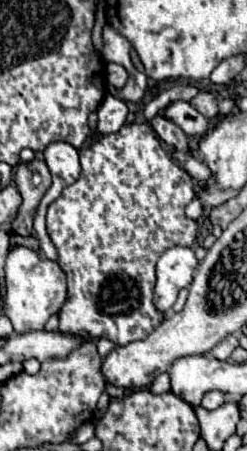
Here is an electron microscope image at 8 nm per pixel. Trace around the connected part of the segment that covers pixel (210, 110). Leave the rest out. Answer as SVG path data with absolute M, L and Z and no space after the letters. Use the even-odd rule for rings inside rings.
M201 91L197 97L193 97L189 101L201 115L205 115L207 119L213 119L217 117L219 109L217 109L217 97L213 93L207 93L207 91Z

